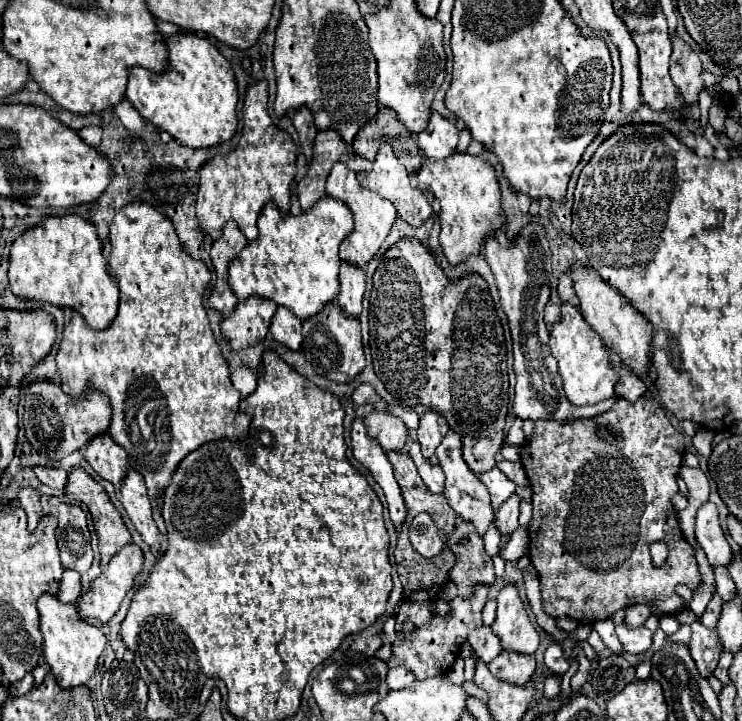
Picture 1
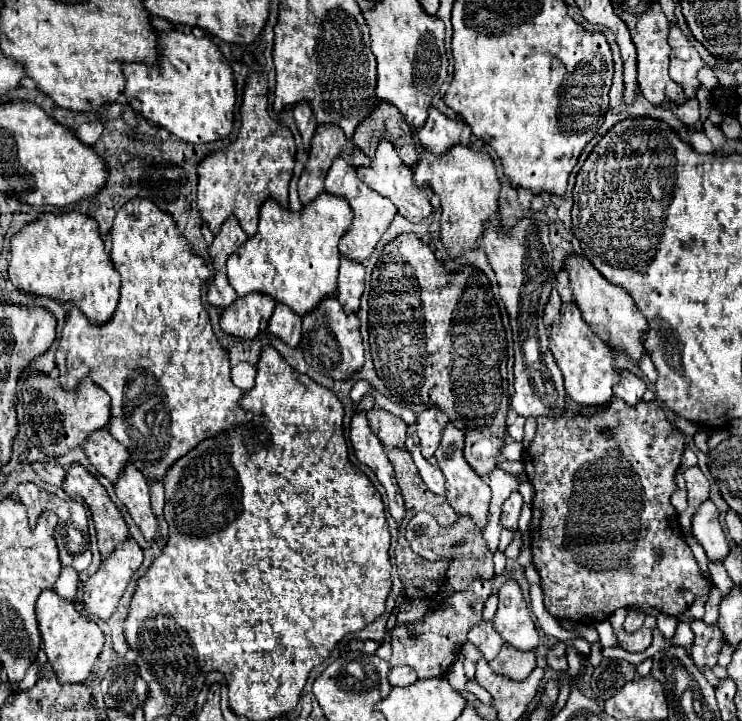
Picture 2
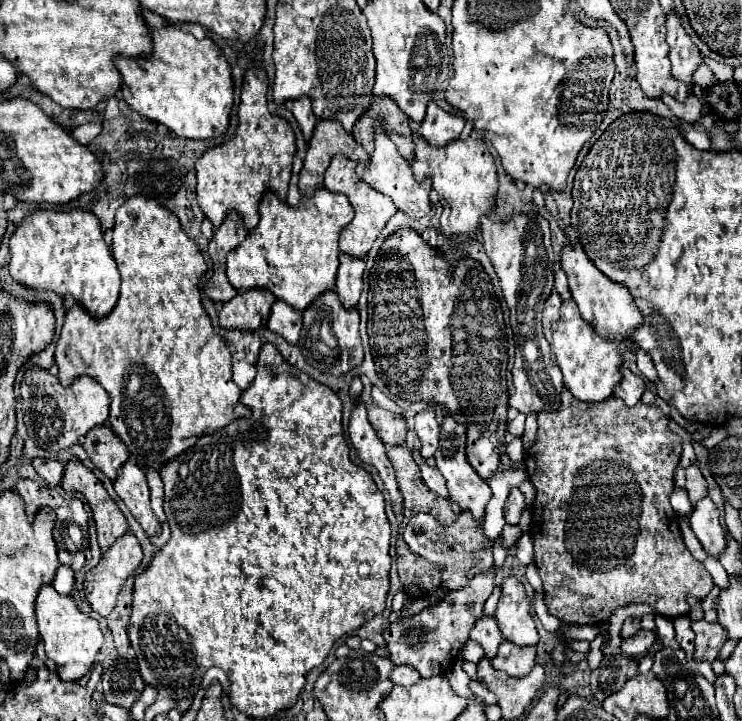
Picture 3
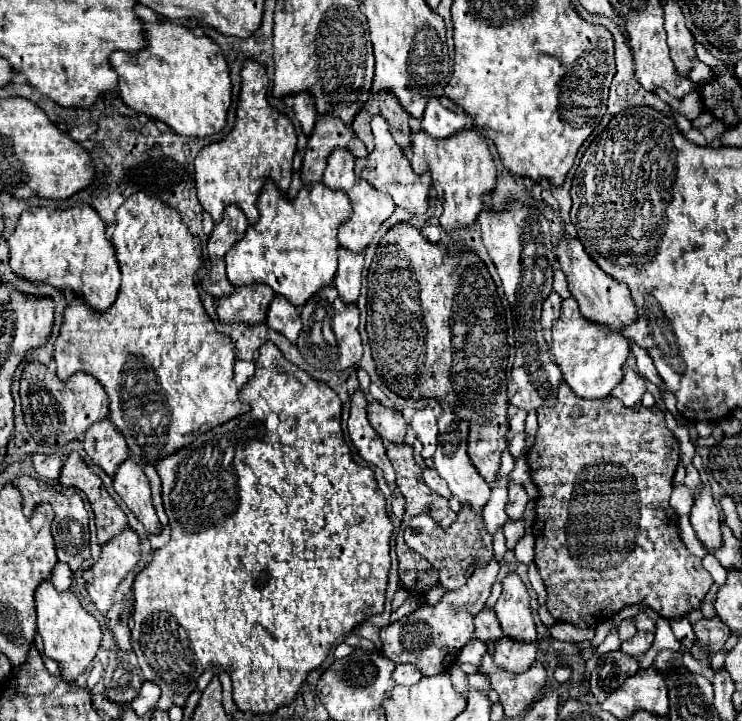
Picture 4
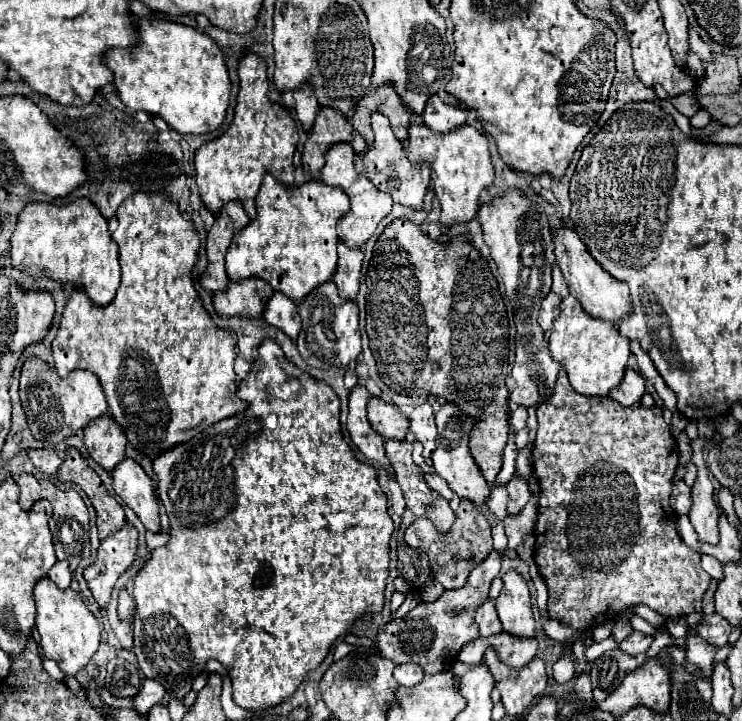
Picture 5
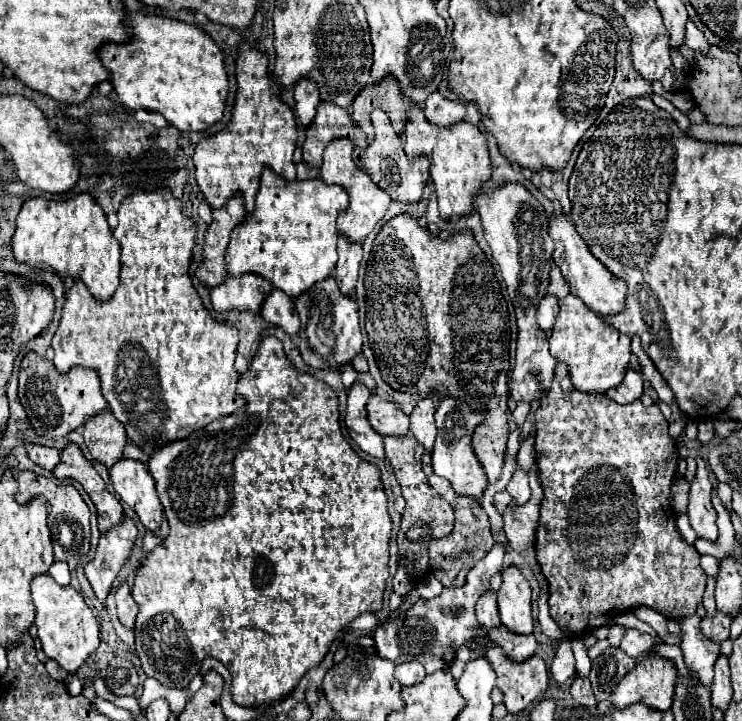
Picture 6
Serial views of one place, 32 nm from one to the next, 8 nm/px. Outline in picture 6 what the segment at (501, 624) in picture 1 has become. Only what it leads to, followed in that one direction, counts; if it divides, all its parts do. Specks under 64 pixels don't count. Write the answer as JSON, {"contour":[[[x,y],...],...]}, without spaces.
{"contour":[[[510,566],[502,572],[502,588],[498,592],[498,612],[502,624],[516,634],[532,634],[534,618],[530,612],[530,584],[524,574]]]}

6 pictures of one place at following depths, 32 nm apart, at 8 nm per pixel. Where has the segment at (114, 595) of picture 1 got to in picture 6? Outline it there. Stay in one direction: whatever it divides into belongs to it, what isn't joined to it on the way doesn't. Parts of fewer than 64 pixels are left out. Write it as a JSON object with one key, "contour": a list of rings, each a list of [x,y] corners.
{"contour":[[[130,518],[122,520],[124,524],[108,530],[100,536],[100,544],[92,562],[86,564],[84,574],[94,590],[94,596],[100,602],[106,602],[114,580],[118,578],[120,568],[128,562],[138,530]]]}

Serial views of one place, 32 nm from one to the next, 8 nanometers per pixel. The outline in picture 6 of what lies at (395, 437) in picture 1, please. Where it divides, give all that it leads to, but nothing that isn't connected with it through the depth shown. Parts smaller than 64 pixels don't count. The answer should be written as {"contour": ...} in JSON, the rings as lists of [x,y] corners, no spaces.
{"contour":[[[372,394],[366,410],[368,422],[380,436],[404,436],[408,432],[408,416],[400,410],[398,404],[386,402],[380,396]]]}

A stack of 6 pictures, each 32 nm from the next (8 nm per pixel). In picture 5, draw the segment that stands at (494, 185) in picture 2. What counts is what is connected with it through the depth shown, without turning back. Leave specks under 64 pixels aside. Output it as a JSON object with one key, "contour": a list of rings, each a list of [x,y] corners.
{"contour":[[[414,116],[414,124],[408,130],[406,156],[416,166],[422,162],[430,164],[432,188],[440,200],[442,214],[440,222],[444,226],[470,222],[480,210],[480,194],[494,182],[494,166],[490,162],[488,140],[474,126],[460,126],[448,134],[434,134],[422,124],[422,116]]]}

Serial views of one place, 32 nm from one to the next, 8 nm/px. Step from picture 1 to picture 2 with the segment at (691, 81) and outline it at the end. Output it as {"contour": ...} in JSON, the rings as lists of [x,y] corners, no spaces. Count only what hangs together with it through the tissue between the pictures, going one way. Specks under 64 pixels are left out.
{"contour":[[[670,26],[670,36],[668,36],[672,54],[670,54],[670,78],[682,86],[686,100],[696,98],[696,92],[700,88],[698,80],[698,70],[704,66],[702,58],[698,56],[696,48],[684,38],[682,30],[678,26]]]}

